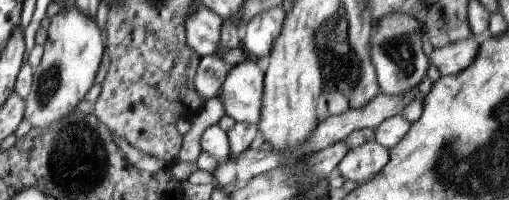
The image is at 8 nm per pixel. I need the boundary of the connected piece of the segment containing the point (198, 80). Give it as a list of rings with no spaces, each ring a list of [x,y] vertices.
[[[209,54],[202,57],[194,82],[197,94],[204,101],[218,96],[229,72],[230,70],[218,55]]]

